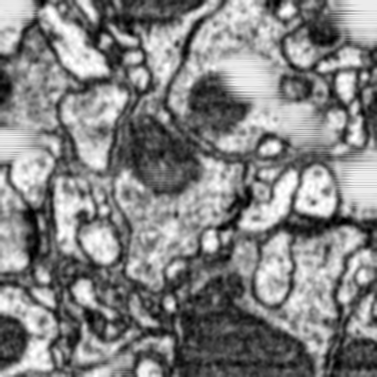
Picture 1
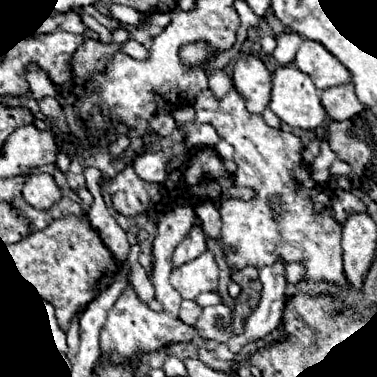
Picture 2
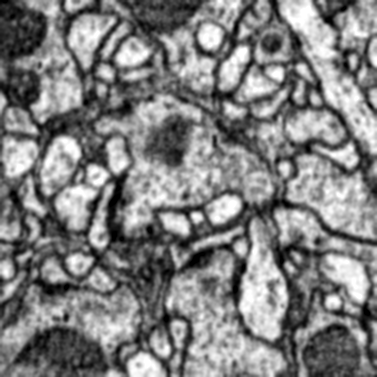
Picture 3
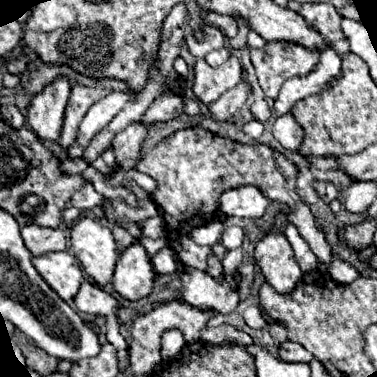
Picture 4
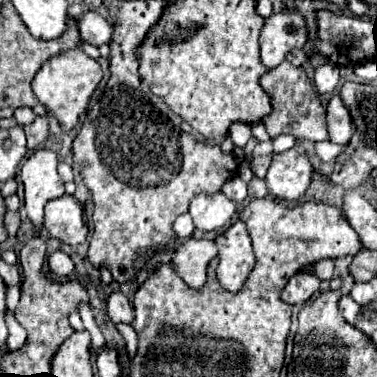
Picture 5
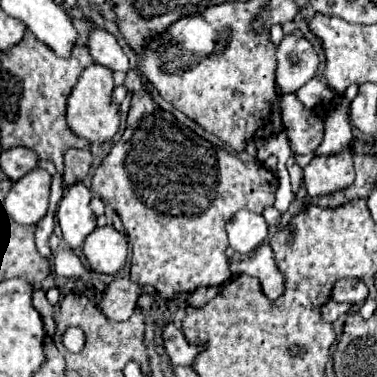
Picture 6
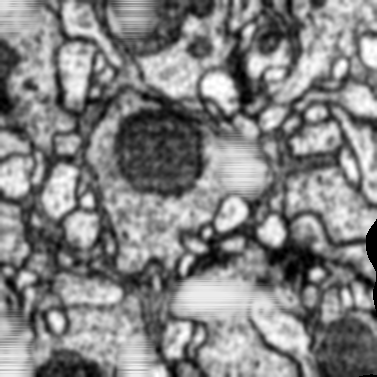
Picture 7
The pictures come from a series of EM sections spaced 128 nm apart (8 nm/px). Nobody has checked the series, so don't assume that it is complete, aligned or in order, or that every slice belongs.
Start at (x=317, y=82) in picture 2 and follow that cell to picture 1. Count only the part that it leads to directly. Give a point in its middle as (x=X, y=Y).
(x=32, y=167)

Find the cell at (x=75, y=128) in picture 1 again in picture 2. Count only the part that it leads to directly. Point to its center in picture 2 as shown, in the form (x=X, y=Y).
(x=359, y=236)

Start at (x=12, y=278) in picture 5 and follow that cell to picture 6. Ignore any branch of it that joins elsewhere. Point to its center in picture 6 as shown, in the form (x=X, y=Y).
(x=43, y=305)

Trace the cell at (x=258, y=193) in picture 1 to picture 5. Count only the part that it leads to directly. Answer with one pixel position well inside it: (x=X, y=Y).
(x=235, y=188)

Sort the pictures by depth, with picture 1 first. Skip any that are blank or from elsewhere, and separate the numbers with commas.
1, 5, 6, 7, 3, 4, 2

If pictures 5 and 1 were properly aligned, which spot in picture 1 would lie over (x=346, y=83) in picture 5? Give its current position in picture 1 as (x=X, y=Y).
(x=372, y=88)

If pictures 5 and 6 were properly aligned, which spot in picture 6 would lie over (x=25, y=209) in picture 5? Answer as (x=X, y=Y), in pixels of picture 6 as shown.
(x=62, y=244)

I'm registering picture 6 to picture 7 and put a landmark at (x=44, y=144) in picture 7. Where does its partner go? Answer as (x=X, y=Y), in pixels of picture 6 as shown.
(x=63, y=163)

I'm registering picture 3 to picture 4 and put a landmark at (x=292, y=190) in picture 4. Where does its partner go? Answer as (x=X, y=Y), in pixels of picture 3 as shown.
(x=256, y=224)

